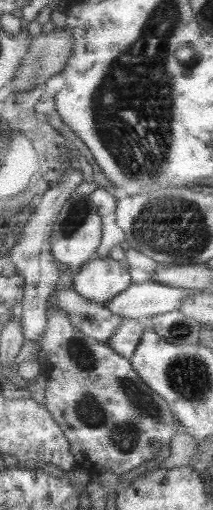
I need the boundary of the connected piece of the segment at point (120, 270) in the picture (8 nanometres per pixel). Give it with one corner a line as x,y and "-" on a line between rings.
93,258
73,276
73,289
85,299
105,304
134,283
125,261
112,258

